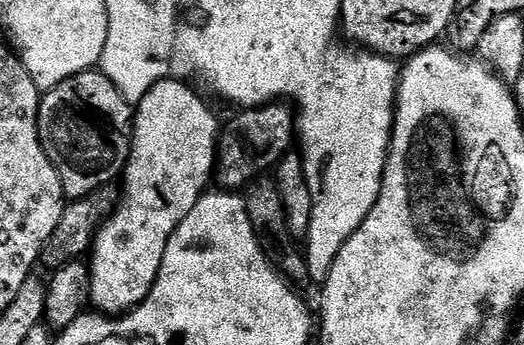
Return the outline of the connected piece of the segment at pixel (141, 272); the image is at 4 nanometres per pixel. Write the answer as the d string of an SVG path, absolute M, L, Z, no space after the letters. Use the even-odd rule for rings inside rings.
M171 77L167 79L159 79L150 89L150 93L146 93L146 97L142 97L140 103L135 104L134 118L132 121L132 152L128 158L128 164L125 165L122 172L122 194L120 201L116 205L116 210L109 215L108 220L100 226L100 231L96 234L96 242L92 245L90 252L90 303L97 312L103 313L109 317L119 317L130 312L138 306L150 293L150 289L156 284L158 277L158 269L162 269L162 257L166 253L166 245L170 241L170 237L174 233L174 229L178 229L180 222L186 217L186 213L190 213L190 209L194 209L194 205L198 205L198 201L209 190L208 182L211 184L214 179L214 168L216 165L216 152L218 150L218 140L222 130L221 120L216 120L216 115L187 87L187 82Z

